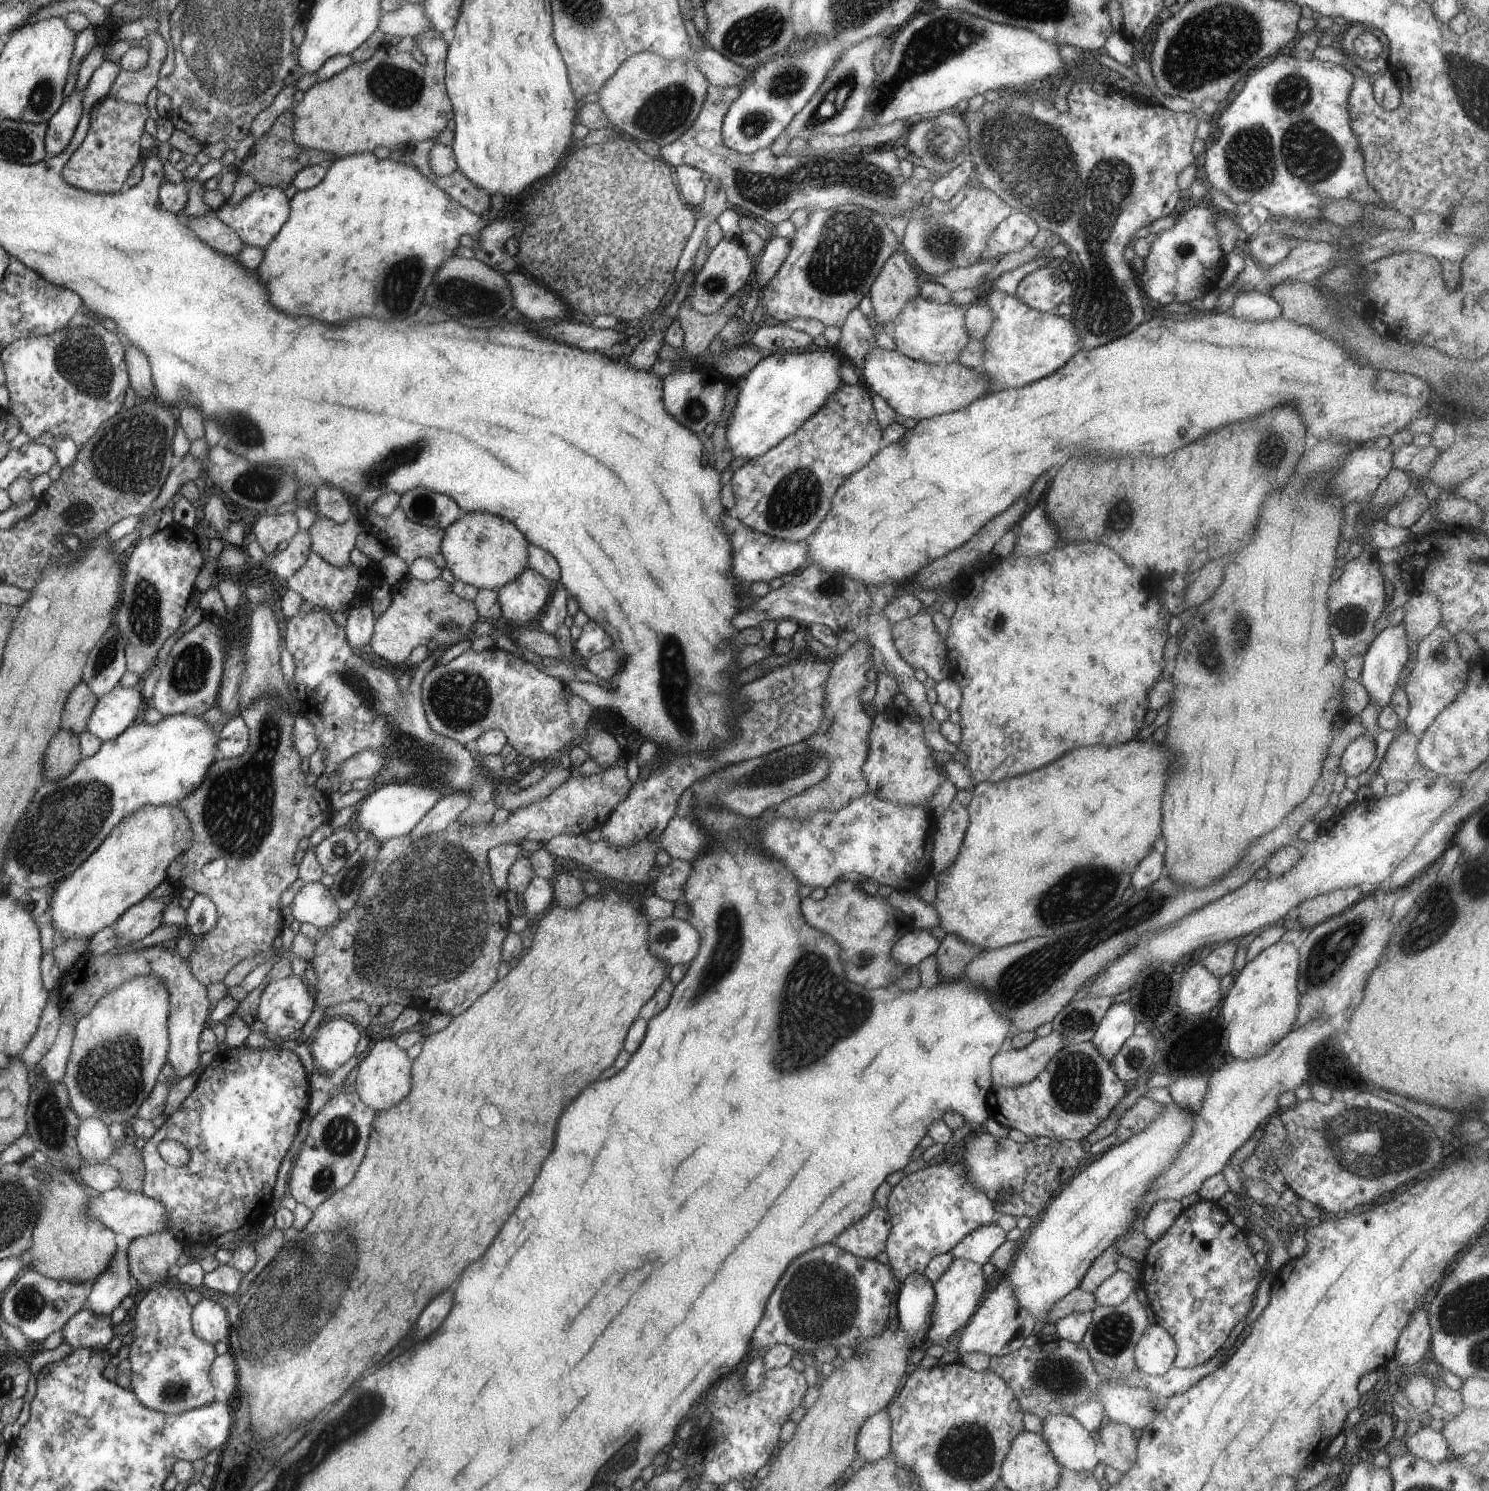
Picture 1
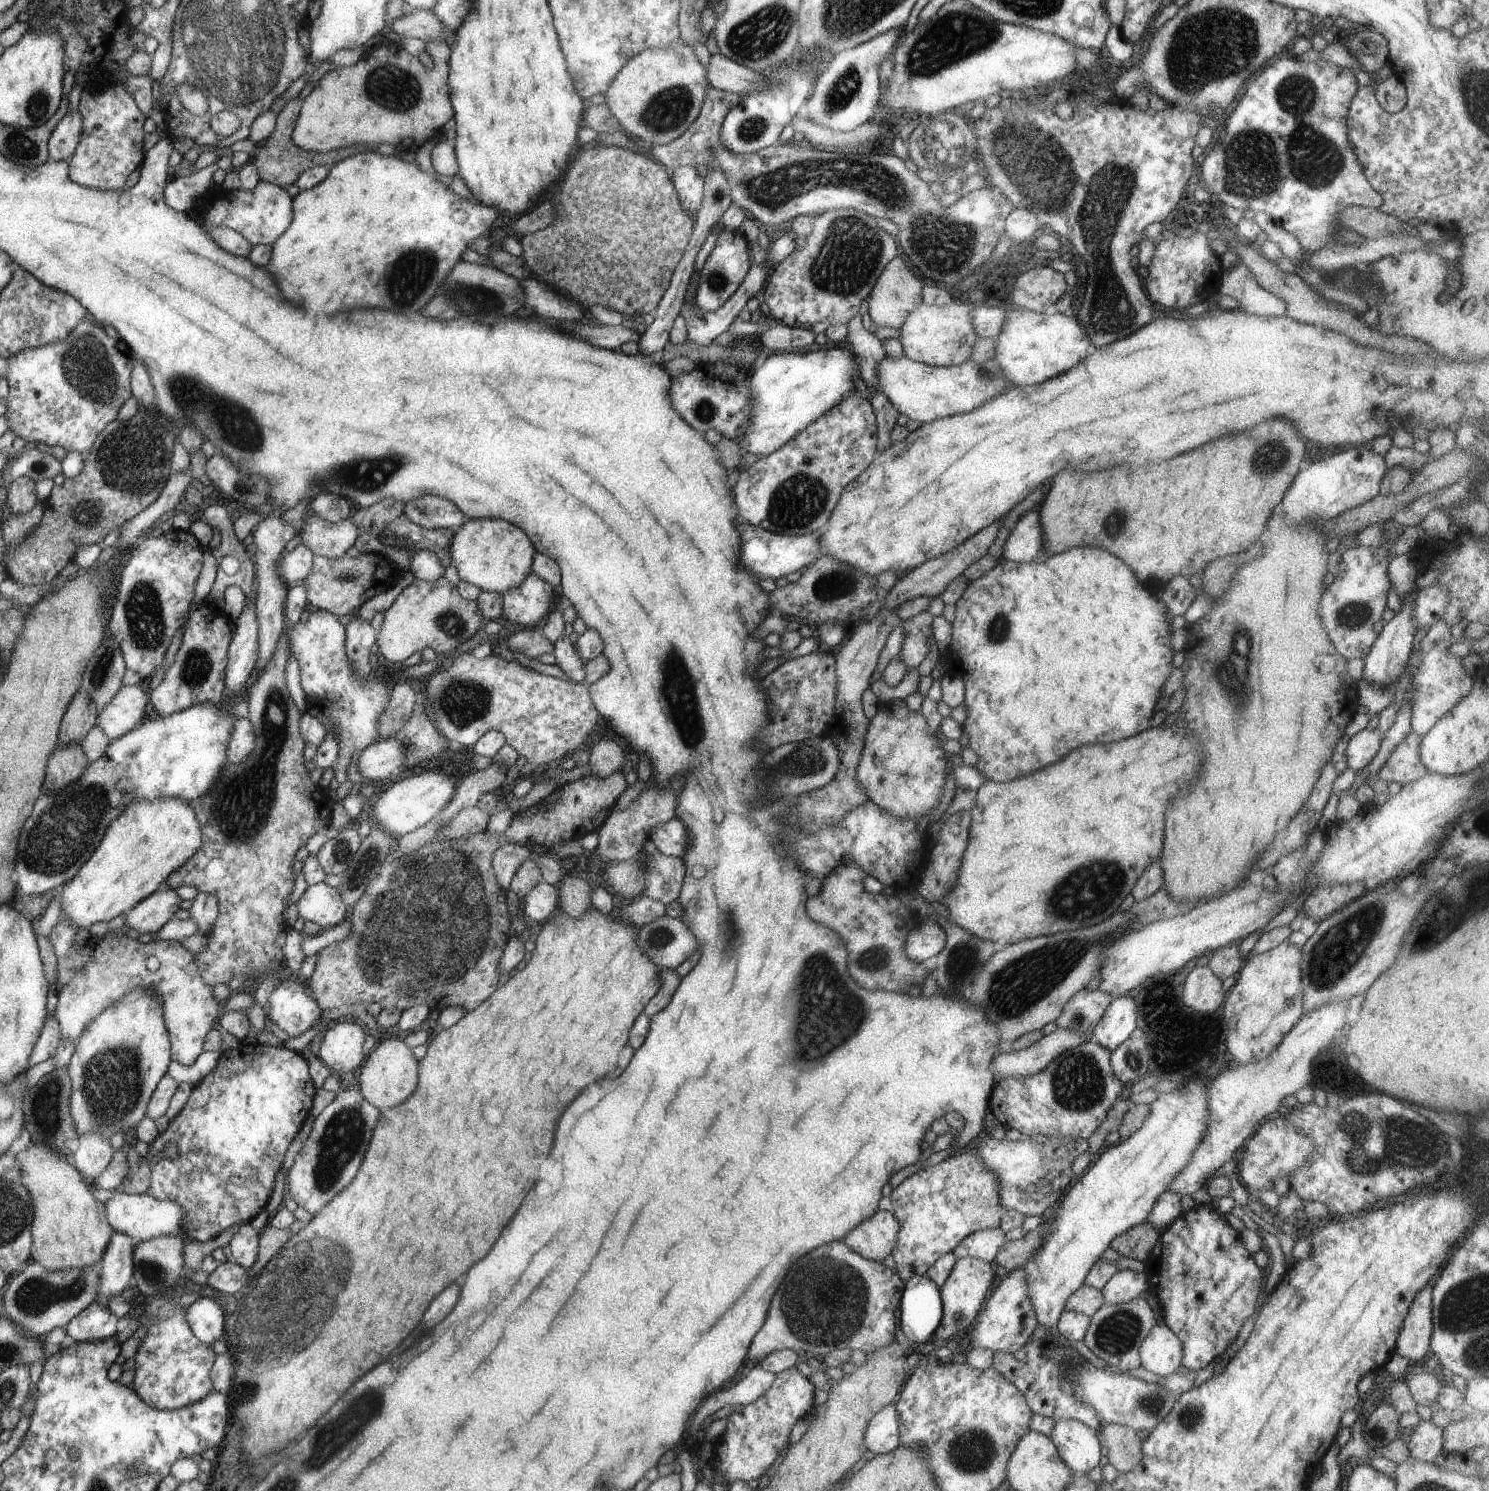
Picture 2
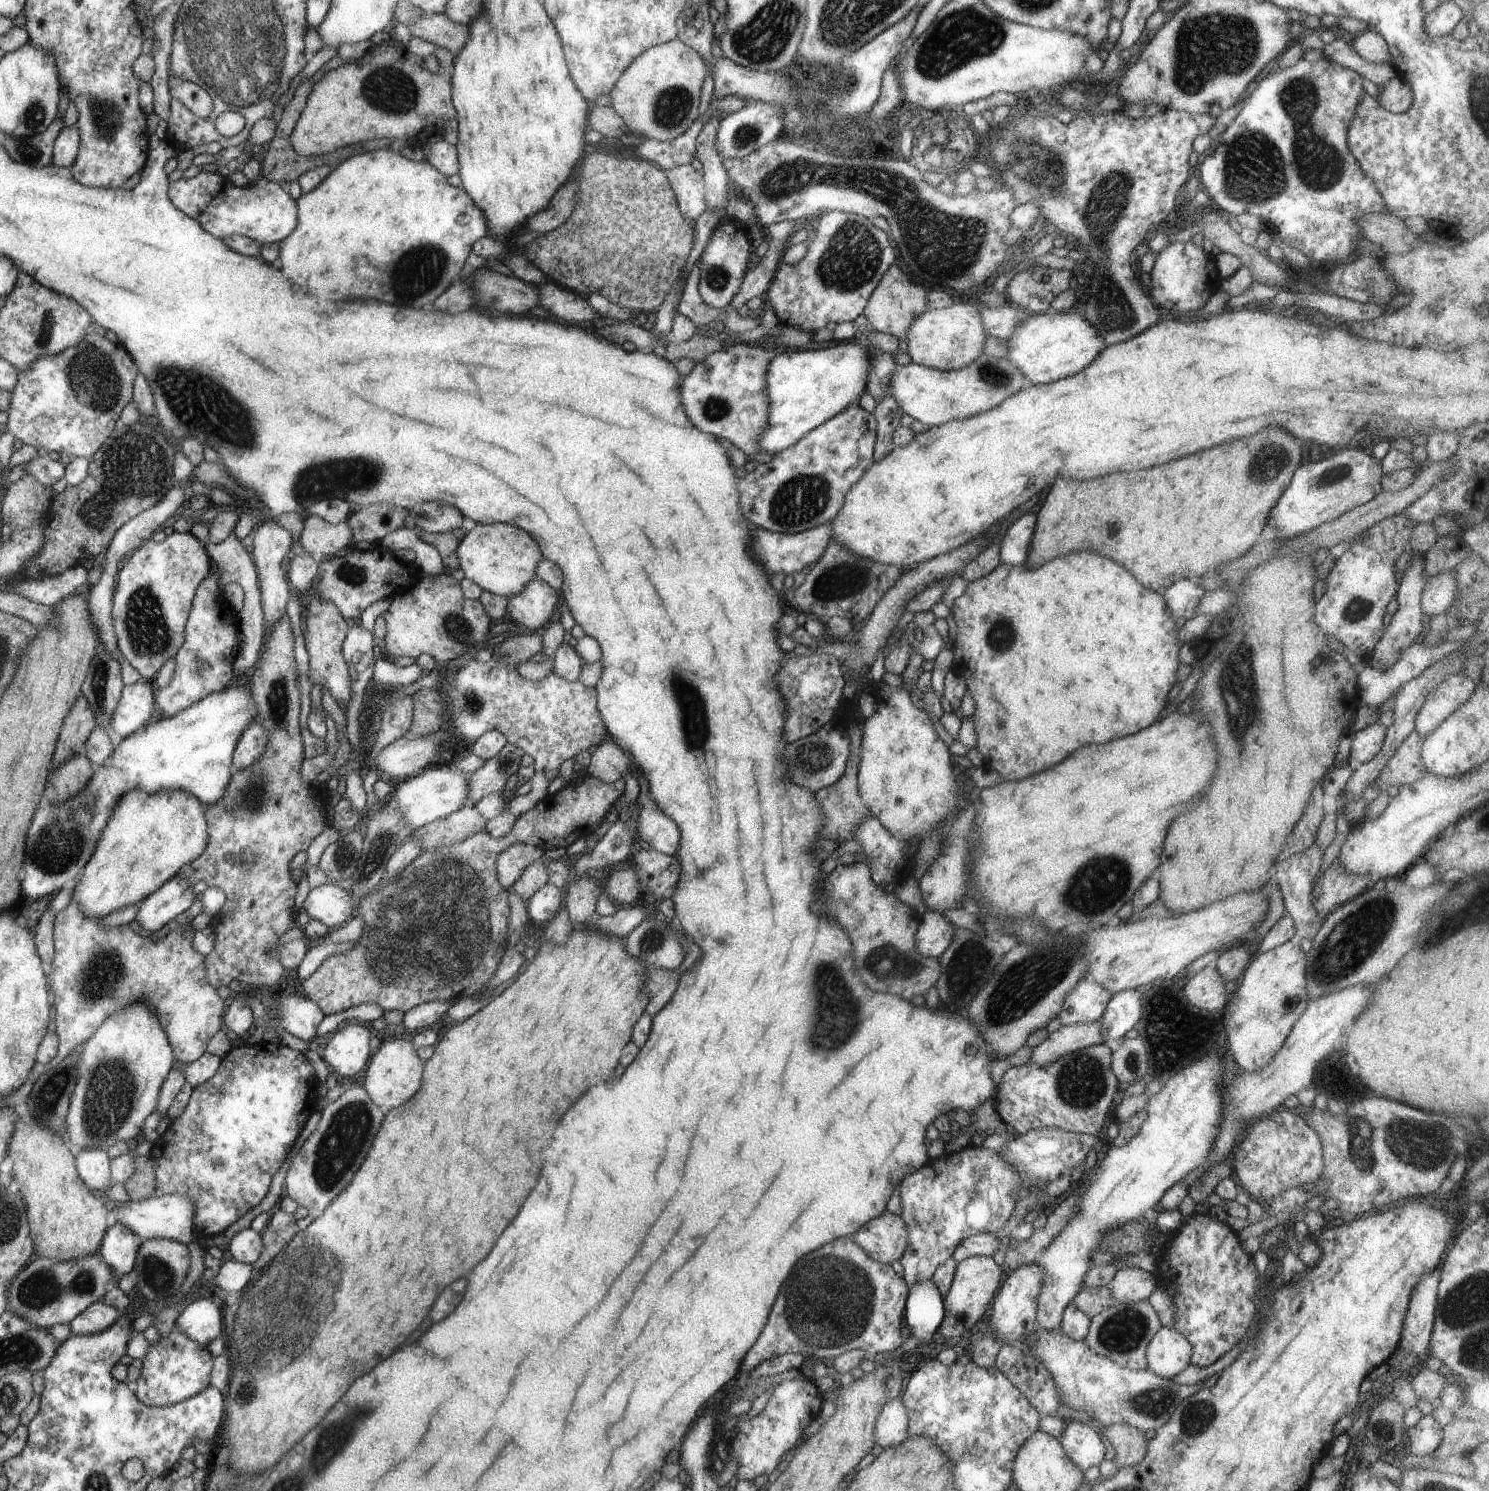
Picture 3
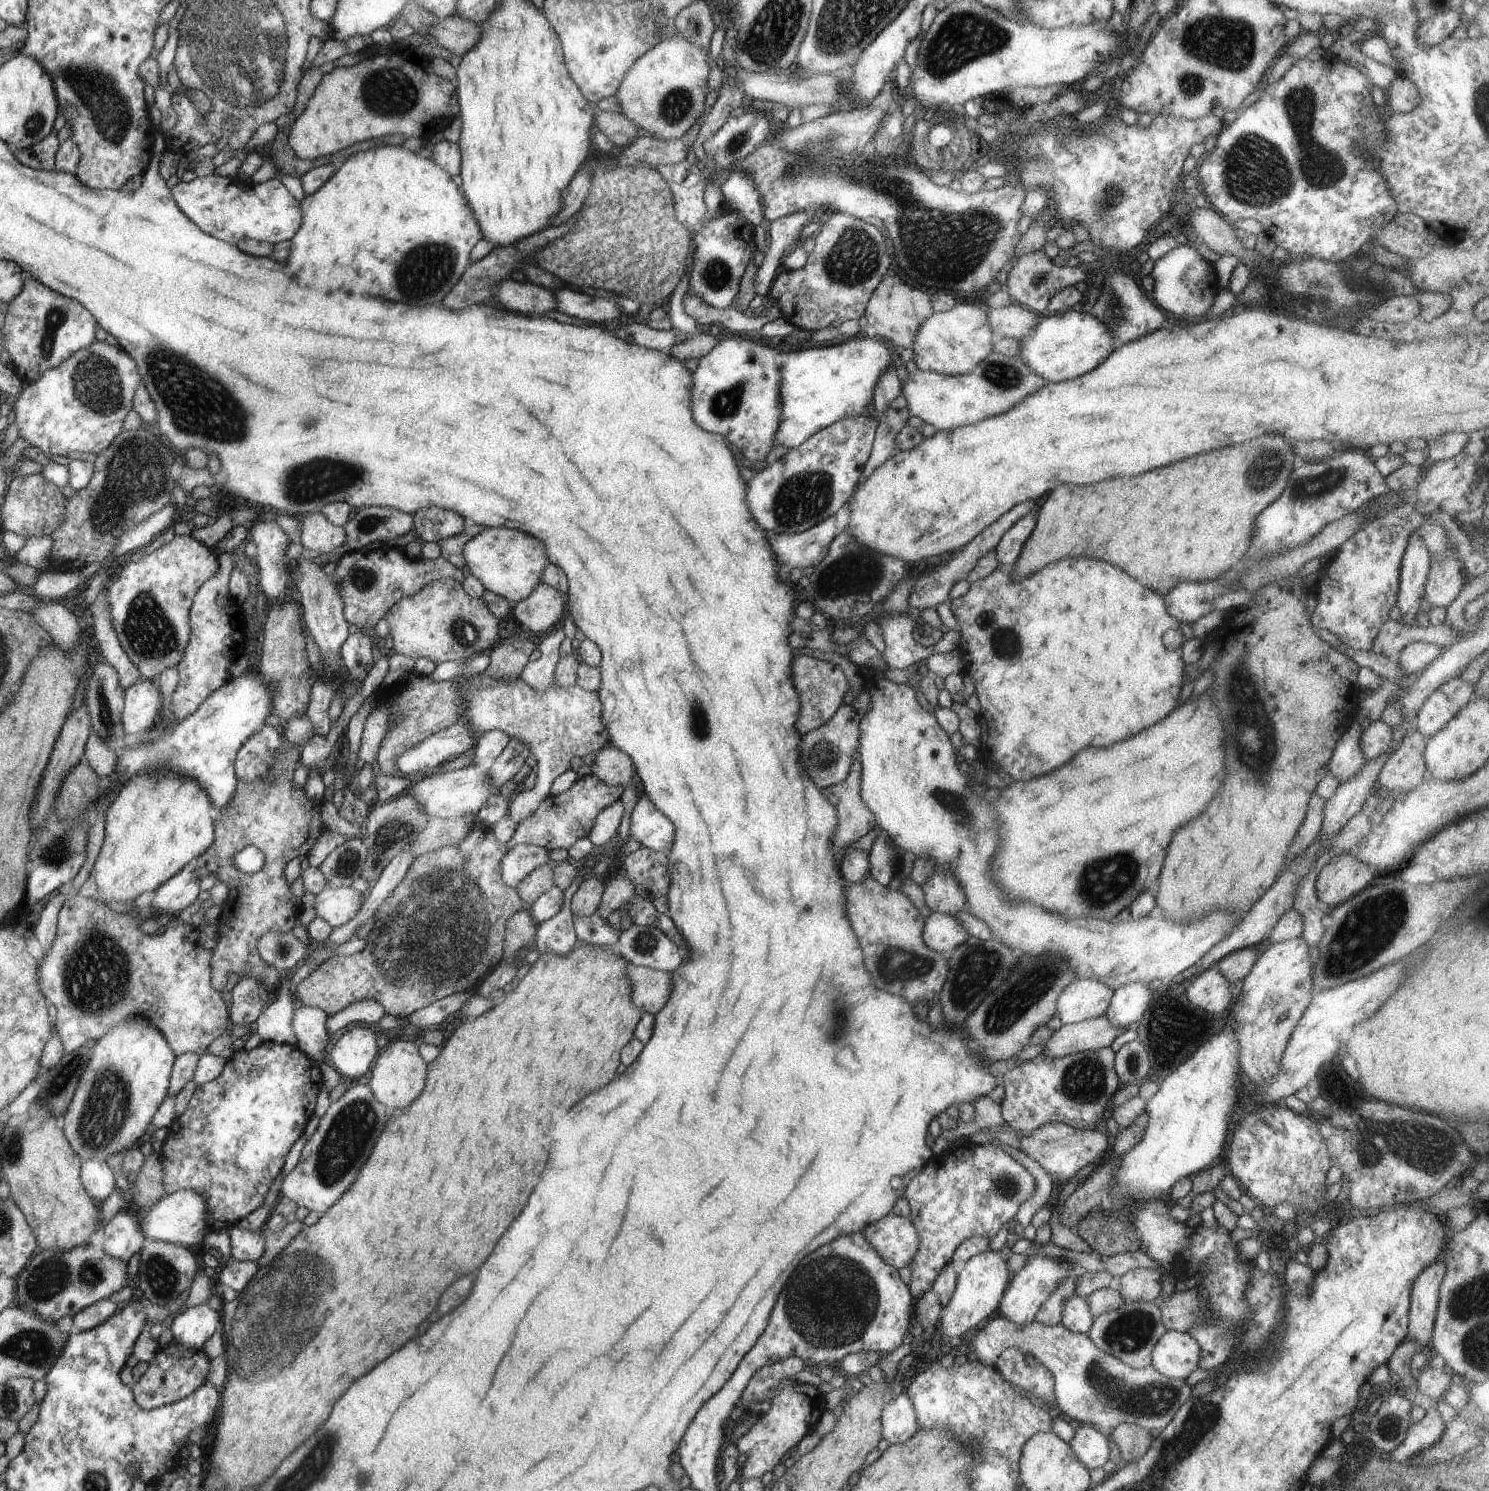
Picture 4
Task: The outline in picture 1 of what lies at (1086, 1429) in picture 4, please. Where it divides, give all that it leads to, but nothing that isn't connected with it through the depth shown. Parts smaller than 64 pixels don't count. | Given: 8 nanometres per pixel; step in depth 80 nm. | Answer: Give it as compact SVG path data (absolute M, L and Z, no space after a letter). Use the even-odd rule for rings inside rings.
M1048 1414L1038 1434L1046 1440L1061 1467L1075 1472L1093 1472L1098 1466L1094 1453L1097 1441L1074 1418Z

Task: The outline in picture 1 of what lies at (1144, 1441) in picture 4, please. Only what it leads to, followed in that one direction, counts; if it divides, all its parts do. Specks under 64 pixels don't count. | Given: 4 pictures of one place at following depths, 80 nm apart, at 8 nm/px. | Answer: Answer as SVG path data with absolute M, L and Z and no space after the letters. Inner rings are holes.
M1109 1423L1098 1430L1100 1439L1098 1442L1104 1446L1104 1450L1098 1450L1098 1456L1102 1463L1110 1466L1124 1475L1136 1459L1137 1440L1133 1431L1124 1424ZM1102 1452L1106 1458L1102 1458Z

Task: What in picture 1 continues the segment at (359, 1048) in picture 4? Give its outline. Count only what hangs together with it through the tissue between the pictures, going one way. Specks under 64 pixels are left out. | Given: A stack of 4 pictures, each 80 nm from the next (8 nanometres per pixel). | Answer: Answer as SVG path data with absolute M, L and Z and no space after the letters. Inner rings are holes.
M342 1018L324 1019L316 1031L312 1042L312 1058L315 1070L336 1072L352 1056L356 1056L356 1044L360 1040L360 1030Z

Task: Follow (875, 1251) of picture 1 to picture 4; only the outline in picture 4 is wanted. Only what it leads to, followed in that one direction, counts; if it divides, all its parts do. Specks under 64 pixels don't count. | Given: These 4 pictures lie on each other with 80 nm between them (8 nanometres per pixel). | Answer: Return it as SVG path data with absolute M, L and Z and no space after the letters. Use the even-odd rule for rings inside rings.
M888 1213L886 1217L881 1218L878 1222L870 1223L867 1227L861 1230L863 1237L878 1251L889 1265L900 1270L903 1266L909 1266L917 1256L919 1245L918 1231L910 1217L903 1217Z

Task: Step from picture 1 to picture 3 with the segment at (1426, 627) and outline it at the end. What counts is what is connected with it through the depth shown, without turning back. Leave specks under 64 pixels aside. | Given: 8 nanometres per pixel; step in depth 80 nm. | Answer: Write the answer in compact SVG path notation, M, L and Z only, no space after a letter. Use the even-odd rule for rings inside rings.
M1450 569L1428 577L1421 598L1424 614L1432 618L1434 615L1449 612L1455 602L1457 584L1458 581Z

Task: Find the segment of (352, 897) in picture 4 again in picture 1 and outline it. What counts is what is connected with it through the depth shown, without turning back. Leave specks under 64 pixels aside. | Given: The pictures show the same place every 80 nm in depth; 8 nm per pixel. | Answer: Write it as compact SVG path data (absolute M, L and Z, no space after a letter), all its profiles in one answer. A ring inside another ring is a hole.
M320 881L306 883L295 895L290 908L297 922L300 922L300 924L308 923L322 931L330 929L343 916L343 912L338 907L337 900L330 892L330 887L323 886Z

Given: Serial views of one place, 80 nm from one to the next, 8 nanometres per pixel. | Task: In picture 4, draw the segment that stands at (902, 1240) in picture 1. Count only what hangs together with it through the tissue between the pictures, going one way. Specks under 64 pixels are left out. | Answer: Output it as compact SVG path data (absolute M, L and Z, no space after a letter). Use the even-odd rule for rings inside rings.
M967 1143L961 1147L953 1148L949 1153L944 1153L937 1159L930 1159L924 1168L911 1178L907 1184L904 1197L910 1206L910 1220L918 1231L919 1249L917 1256L911 1262L911 1282L909 1289L915 1299L921 1297L932 1288L940 1271L952 1260L958 1245L970 1237L984 1237L992 1239L1018 1214L1022 1202L1026 1202L1036 1192L1034 1176L1020 1162L1017 1162L1008 1152L992 1143L986 1144Z

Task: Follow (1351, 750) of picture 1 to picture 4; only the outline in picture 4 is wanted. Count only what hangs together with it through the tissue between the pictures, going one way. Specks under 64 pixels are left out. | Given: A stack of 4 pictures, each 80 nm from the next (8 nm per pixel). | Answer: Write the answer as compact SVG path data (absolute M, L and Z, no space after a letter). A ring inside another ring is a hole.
M1381 719L1372 721L1362 731L1359 743L1368 761L1386 755L1393 746L1393 727Z

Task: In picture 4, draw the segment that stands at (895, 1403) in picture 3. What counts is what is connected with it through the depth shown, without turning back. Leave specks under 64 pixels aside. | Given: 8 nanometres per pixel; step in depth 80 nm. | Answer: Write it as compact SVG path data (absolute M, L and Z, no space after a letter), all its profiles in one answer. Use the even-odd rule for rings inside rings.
M904 1390L881 1412L881 1427L884 1445L906 1442L919 1429L917 1412L911 1396Z

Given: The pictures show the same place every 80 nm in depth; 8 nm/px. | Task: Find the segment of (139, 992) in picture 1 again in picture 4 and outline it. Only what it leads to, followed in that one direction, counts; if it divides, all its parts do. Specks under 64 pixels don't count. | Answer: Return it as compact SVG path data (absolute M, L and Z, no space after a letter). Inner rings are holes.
M144 1017L121 1022L98 1039L61 1120L65 1137L82 1162L94 1159L106 1163L112 1154L133 1148L146 1134L152 1116L168 1095L173 1065L177 1060L174 1053L165 1035Z

